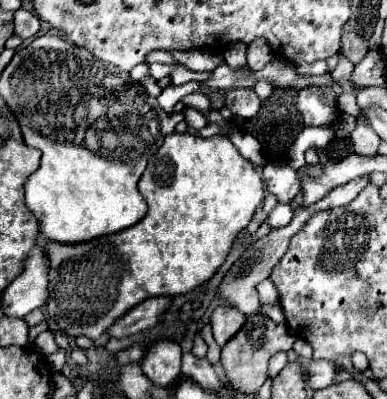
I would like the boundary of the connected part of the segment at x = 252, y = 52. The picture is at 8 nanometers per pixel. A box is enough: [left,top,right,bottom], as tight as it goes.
[248,38,272,70]

